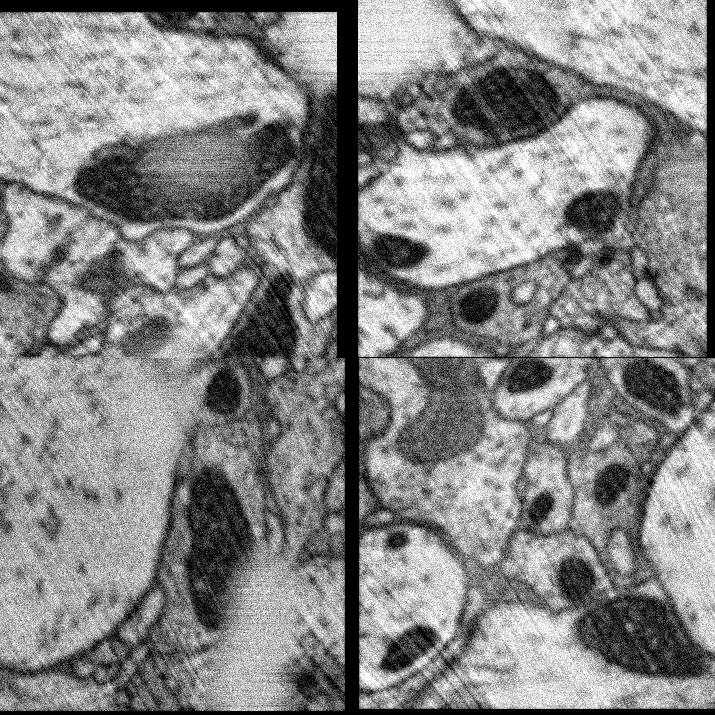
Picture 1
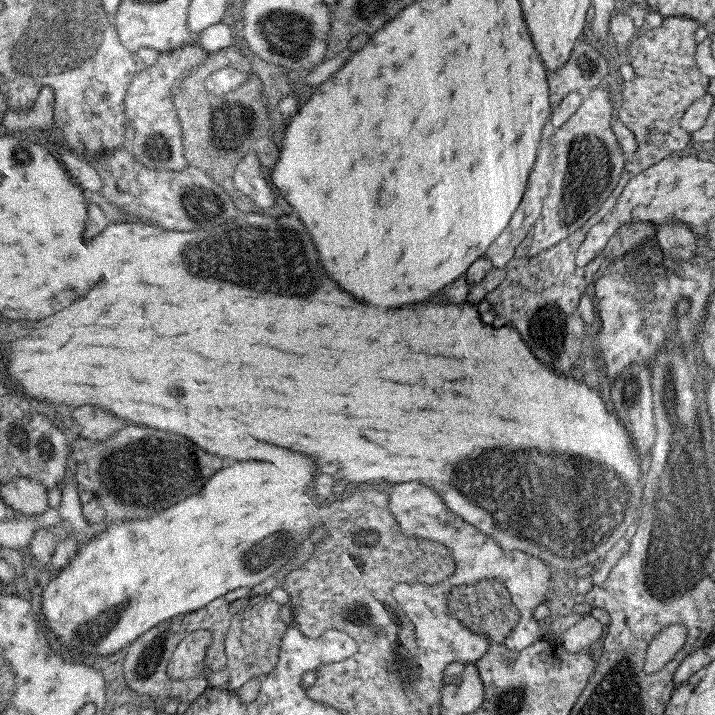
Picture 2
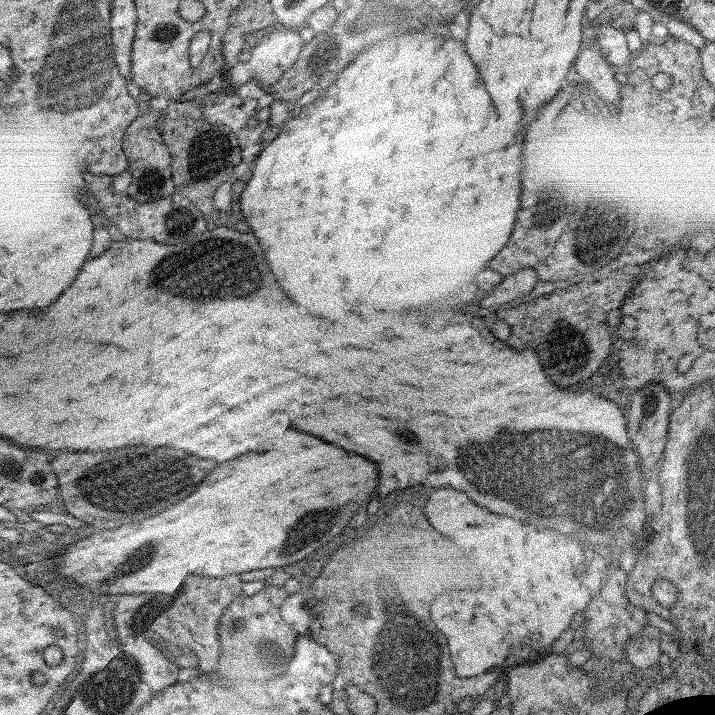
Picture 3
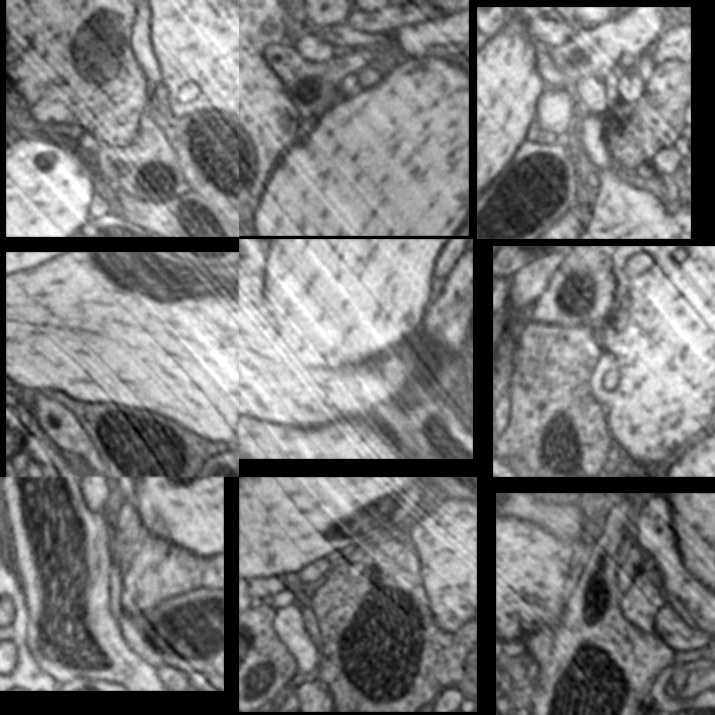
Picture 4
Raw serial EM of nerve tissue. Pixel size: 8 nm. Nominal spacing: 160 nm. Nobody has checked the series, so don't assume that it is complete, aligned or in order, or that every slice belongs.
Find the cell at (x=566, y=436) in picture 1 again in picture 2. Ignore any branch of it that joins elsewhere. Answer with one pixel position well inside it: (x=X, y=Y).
(x=210, y=5)

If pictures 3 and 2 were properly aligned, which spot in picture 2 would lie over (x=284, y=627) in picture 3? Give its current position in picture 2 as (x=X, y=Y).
(x=274, y=630)

